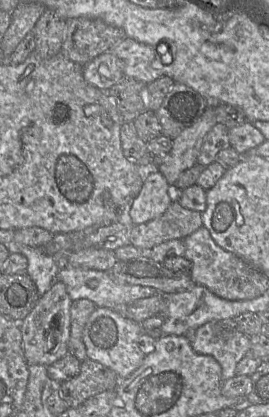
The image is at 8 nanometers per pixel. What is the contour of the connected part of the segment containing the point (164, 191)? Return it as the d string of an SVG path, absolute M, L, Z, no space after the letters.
M158 169L147 170L142 188L130 207L128 221L140 225L160 217L174 201L175 194Z

